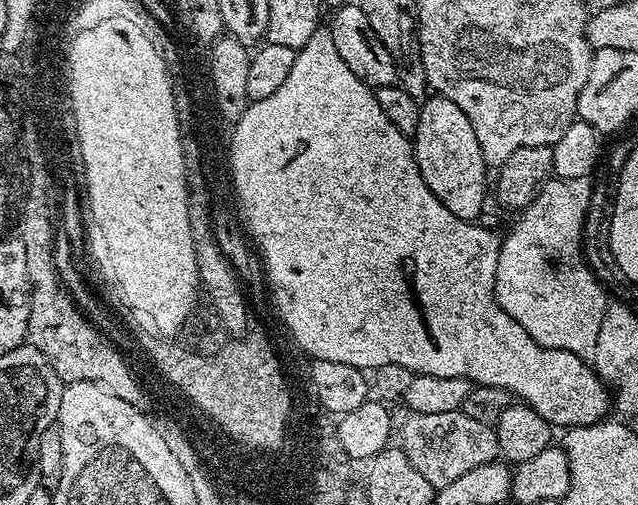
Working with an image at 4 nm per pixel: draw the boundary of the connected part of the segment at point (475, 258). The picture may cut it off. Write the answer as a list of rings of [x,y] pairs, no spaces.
[[[327,28],[317,29],[298,50],[294,67],[282,87],[278,87],[278,91],[266,95],[266,99],[249,104],[247,111],[237,120],[233,147],[234,159],[238,163],[240,194],[248,197],[250,205],[256,205],[256,221],[252,230],[256,237],[261,237],[263,253],[270,254],[272,281],[278,287],[280,309],[285,309],[289,325],[294,327],[297,339],[305,348],[319,352],[318,359],[326,359],[330,363],[350,363],[350,367],[365,371],[386,367],[386,363],[398,363],[398,367],[406,367],[413,375],[464,377],[473,385],[489,385],[506,390],[513,398],[538,411],[538,415],[542,415],[542,419],[546,419],[553,427],[593,425],[609,416],[609,390],[581,354],[542,347],[534,339],[530,339],[530,335],[526,335],[523,327],[510,319],[506,311],[500,309],[500,304],[496,302],[496,264],[501,243],[498,233],[496,237],[494,230],[487,229],[481,223],[458,219],[458,215],[446,211],[446,207],[438,203],[438,195],[434,195],[434,191],[426,187],[426,179],[422,179],[422,171],[418,171],[412,141],[402,135],[402,131],[398,131],[398,127],[394,127],[390,119],[386,119],[386,111],[378,107],[373,86],[358,79],[358,75],[354,75],[354,71],[346,67]]]

